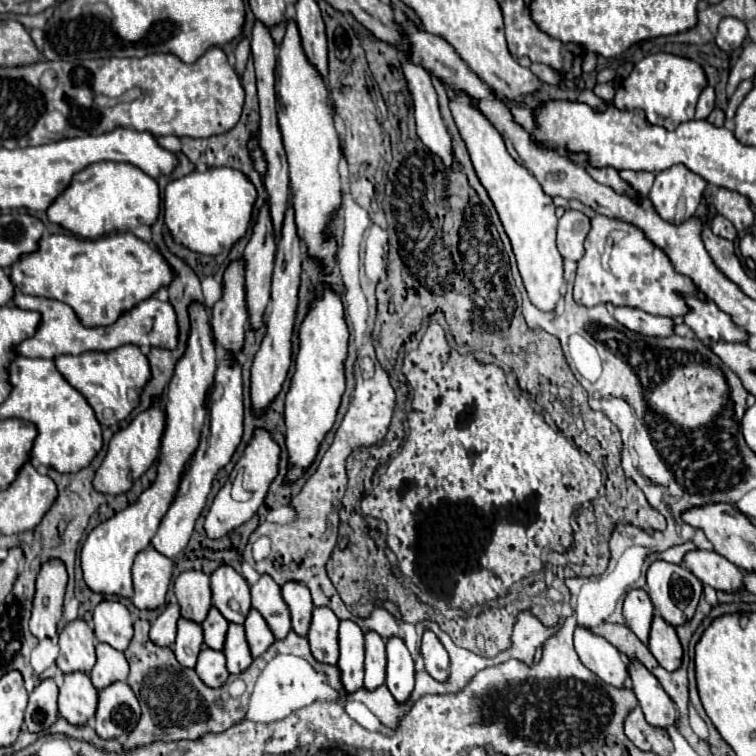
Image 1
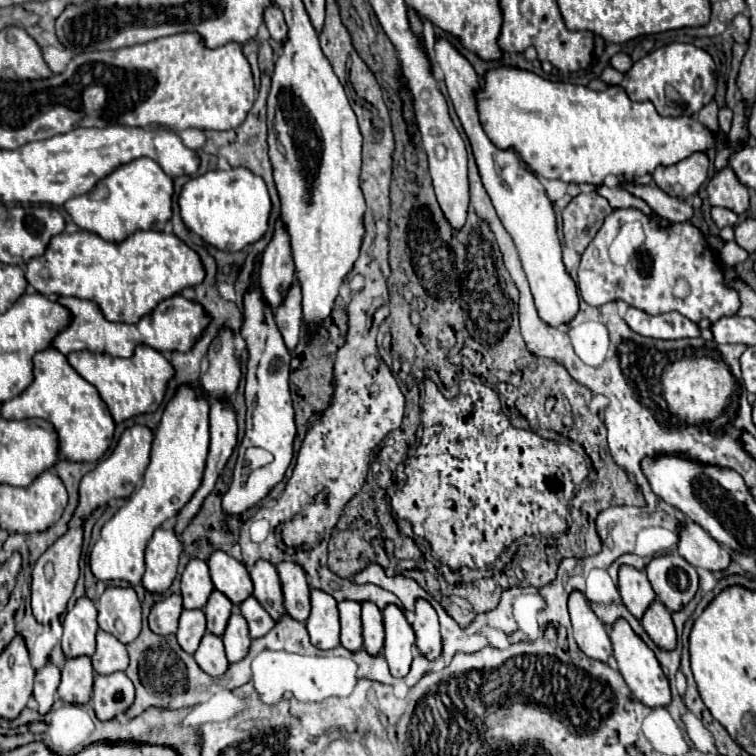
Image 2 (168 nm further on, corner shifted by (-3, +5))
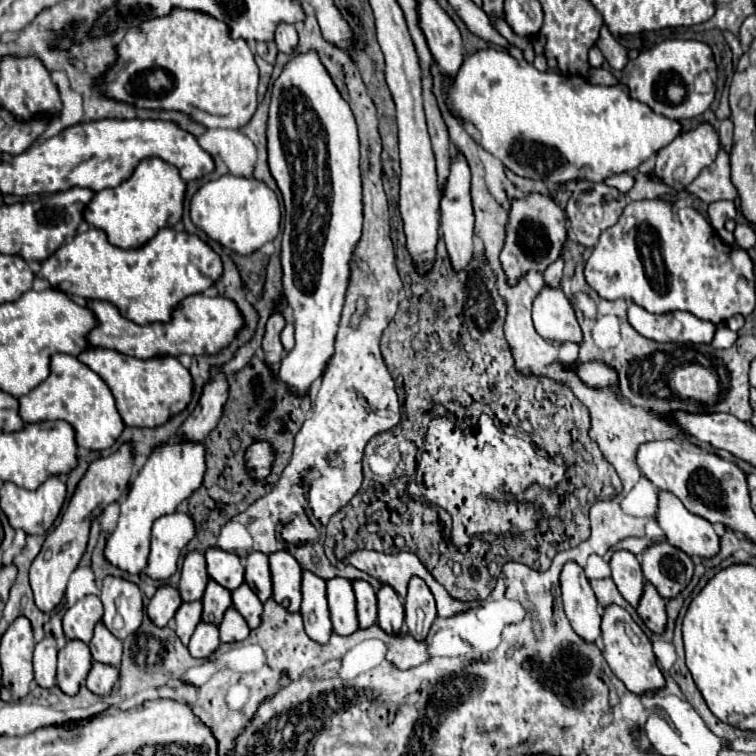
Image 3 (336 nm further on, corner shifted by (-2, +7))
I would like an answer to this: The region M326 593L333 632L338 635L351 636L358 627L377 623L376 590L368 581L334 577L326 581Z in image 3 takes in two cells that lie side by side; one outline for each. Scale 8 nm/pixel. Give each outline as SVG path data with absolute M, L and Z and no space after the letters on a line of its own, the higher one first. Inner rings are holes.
M344 577L328 579L326 593L333 632L351 636L359 627L352 583Z
M363 580L351 581L353 595L356 599L358 624L368 628L378 621L377 595L371 583Z

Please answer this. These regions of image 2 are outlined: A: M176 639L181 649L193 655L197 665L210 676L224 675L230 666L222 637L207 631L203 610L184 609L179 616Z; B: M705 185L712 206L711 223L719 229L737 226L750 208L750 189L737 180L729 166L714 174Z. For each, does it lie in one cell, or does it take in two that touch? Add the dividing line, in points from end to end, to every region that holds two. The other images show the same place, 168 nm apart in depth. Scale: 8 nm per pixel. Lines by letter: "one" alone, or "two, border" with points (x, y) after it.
A: two, border (208, 632), (200, 639), (194, 654)
B: two, border (712, 206), (717, 205), (728, 208), (739, 218)

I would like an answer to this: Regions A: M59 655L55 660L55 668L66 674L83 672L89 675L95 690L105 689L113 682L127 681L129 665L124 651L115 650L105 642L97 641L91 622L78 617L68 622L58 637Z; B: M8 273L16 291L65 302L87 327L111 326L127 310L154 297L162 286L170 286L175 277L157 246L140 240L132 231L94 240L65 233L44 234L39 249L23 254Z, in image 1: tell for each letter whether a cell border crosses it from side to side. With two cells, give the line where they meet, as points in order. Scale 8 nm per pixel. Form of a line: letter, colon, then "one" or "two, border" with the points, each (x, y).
A: two, border (97, 641), (94, 644), (95, 661), (88, 672), (89, 674)
B: one

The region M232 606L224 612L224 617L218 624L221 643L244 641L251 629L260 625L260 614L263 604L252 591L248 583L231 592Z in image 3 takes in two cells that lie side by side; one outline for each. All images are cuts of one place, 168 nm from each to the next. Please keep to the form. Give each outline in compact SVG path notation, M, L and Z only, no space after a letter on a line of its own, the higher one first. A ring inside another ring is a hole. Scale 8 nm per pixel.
M242 583L240 587L231 592L232 606L242 617L244 617L248 627L256 629L260 625L260 614L263 604L258 599L255 591L252 591L248 583Z
M230 606L224 612L224 617L220 624L218 624L218 628L221 643L244 641L250 634L248 623L246 623L244 617L233 606Z

